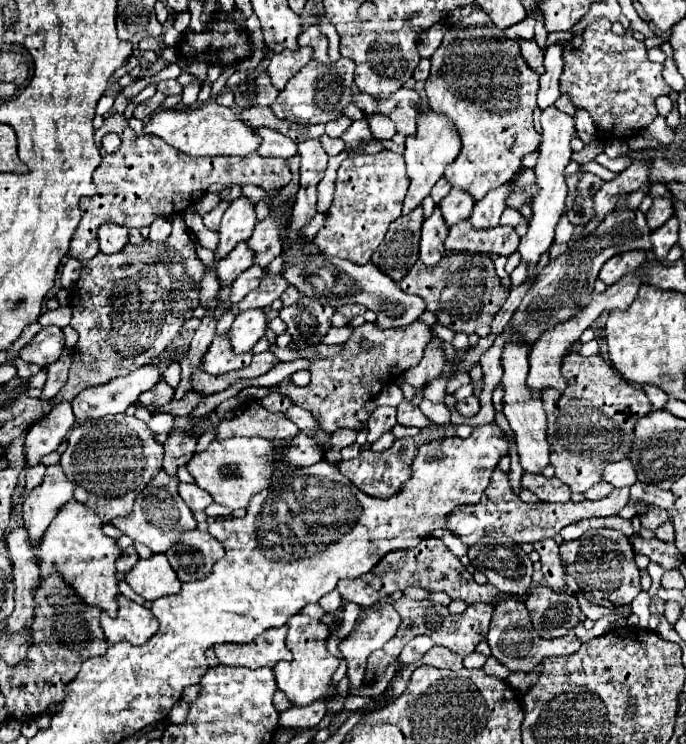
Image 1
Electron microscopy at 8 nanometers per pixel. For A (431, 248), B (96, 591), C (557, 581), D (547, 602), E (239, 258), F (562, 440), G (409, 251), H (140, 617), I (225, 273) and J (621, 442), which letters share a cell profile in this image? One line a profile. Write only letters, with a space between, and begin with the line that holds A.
A
B
C
D
E I
F J
G
H

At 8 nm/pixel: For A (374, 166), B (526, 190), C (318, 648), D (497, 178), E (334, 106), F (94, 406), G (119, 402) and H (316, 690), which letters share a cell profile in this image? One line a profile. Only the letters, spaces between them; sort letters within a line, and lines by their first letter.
A
B
C H
D
E
F G

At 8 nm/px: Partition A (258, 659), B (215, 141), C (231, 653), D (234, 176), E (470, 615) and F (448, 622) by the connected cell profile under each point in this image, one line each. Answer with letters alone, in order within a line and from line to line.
A C
B
D
E F

